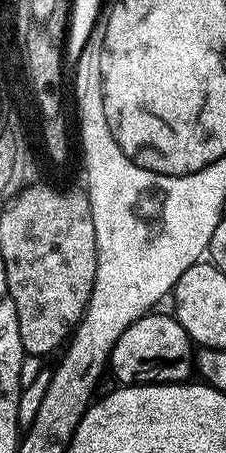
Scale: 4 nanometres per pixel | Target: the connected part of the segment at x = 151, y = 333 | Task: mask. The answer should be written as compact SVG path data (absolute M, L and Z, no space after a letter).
M148 313L133 321L111 350L109 371L119 385L145 383L185 383L195 371L195 352L191 338L174 314Z

